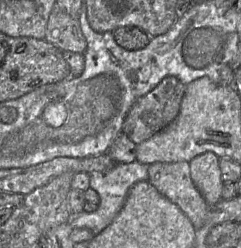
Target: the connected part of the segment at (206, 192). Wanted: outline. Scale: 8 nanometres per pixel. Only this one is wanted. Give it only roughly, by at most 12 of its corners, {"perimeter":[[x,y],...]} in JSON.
{"perimeter":[[220,158],[190,163],[191,179],[209,206],[222,199]]}

